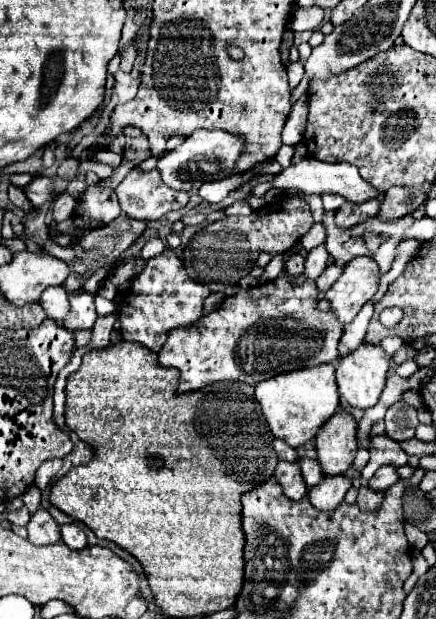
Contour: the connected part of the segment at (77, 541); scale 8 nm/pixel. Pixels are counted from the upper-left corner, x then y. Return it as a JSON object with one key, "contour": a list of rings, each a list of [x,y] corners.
{"contour":[[[74,523],[60,525],[60,533],[62,533],[62,541],[70,549],[82,549],[82,547],[86,547],[86,535],[84,535],[84,531],[80,531],[78,525],[74,525]]]}

